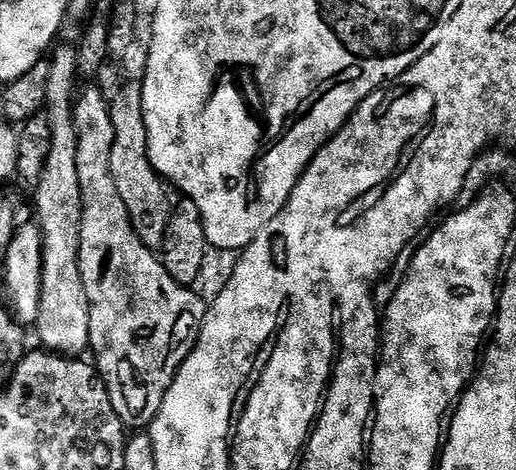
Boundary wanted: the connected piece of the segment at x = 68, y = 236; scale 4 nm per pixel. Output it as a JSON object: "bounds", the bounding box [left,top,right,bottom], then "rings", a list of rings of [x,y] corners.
{"bounds":[34,45,91,356],"rings":[[[56,45],[54,49],[50,51],[49,61],[51,67],[49,68],[49,88],[45,92],[45,100],[47,105],[45,107],[45,117],[49,128],[51,129],[51,143],[49,144],[49,154],[45,160],[45,168],[43,169],[43,175],[39,178],[35,190],[35,210],[39,213],[37,217],[37,225],[39,232],[42,235],[43,240],[43,275],[41,276],[41,302],[40,308],[37,312],[37,320],[34,324],[34,329],[39,330],[39,338],[41,341],[42,349],[52,353],[61,354],[64,356],[79,356],[82,355],[82,350],[86,351],[91,345],[91,337],[89,336],[89,308],[87,307],[87,297],[85,296],[85,288],[81,284],[81,272],[79,271],[79,221],[83,215],[83,201],[81,200],[81,184],[77,180],[77,136],[78,130],[75,128],[75,81],[80,81],[81,75],[79,73],[79,51],[74,45],[71,46],[59,46]]]}

